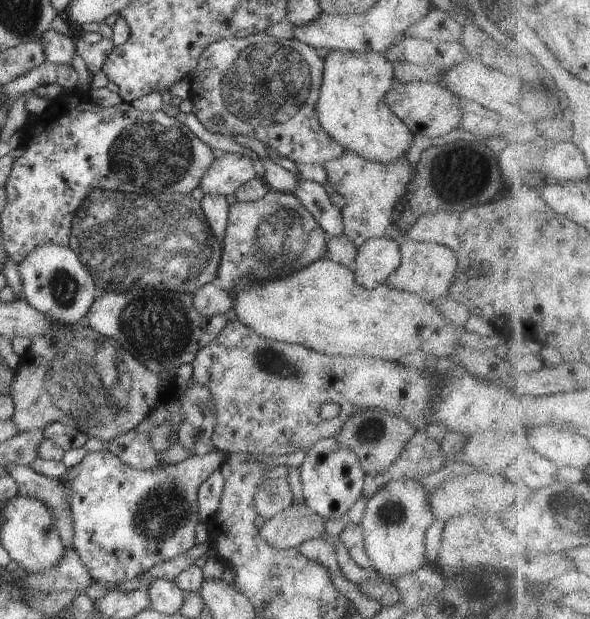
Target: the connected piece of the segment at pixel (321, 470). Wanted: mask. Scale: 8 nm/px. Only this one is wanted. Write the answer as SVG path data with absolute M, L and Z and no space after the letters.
M335 437L317 441L307 451L300 469L306 505L323 520L344 519L362 497L365 474L358 456L341 446Z

